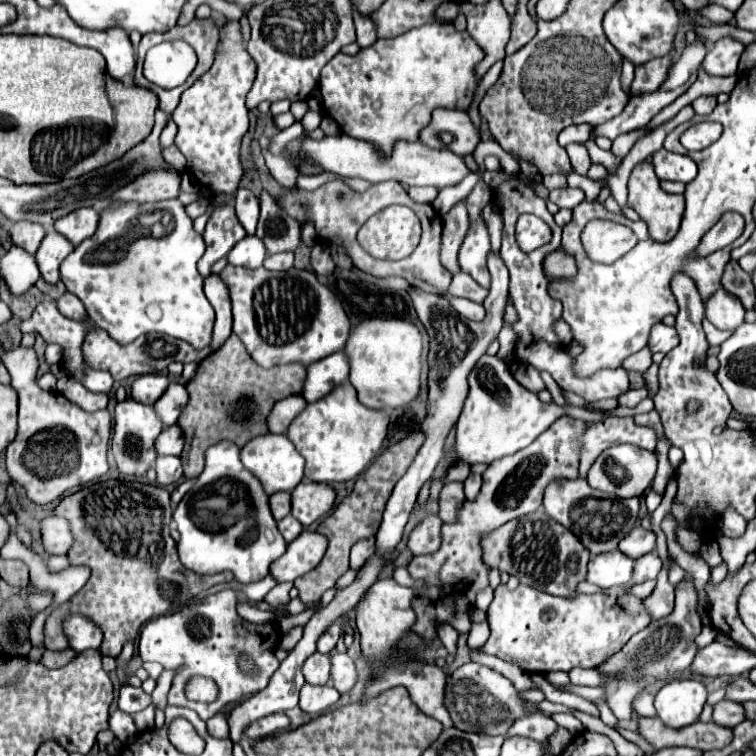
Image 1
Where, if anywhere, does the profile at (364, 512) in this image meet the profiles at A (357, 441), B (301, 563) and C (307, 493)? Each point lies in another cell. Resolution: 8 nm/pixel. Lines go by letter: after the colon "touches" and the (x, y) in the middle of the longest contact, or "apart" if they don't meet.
A: touches (368, 466)
B: touches (321, 559)
C: touches (330, 511)

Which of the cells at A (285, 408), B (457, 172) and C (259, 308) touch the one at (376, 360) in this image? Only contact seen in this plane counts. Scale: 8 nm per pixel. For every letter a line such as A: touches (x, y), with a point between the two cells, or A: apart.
A: apart
B: apart
C: touches (347, 338)

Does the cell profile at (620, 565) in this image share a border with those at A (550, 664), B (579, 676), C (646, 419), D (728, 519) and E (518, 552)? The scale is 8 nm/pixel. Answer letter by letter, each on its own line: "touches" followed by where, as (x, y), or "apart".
A: touches (617, 585)
B: apart
C: apart
D: apart
E: touches (586, 567)

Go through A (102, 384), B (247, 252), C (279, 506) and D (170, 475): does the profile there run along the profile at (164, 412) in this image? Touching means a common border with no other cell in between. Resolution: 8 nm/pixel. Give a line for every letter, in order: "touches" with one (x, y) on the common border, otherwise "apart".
A: apart
B: apart
C: apart
D: apart

